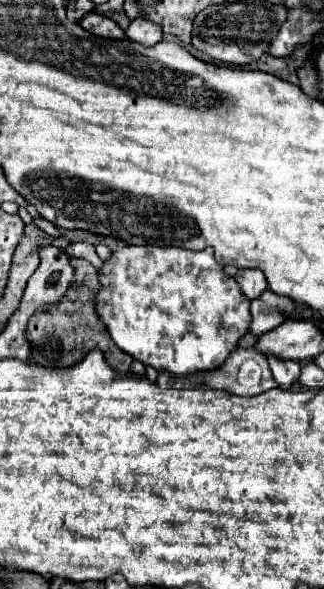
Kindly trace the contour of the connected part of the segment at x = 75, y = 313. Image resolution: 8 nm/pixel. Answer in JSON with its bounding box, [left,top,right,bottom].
[28,258,114,368]

